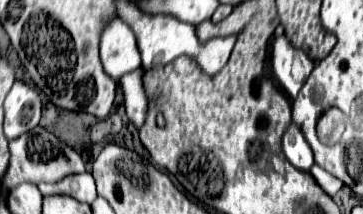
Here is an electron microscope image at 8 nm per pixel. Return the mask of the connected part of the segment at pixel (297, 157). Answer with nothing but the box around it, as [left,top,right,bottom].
[283,125,315,171]

